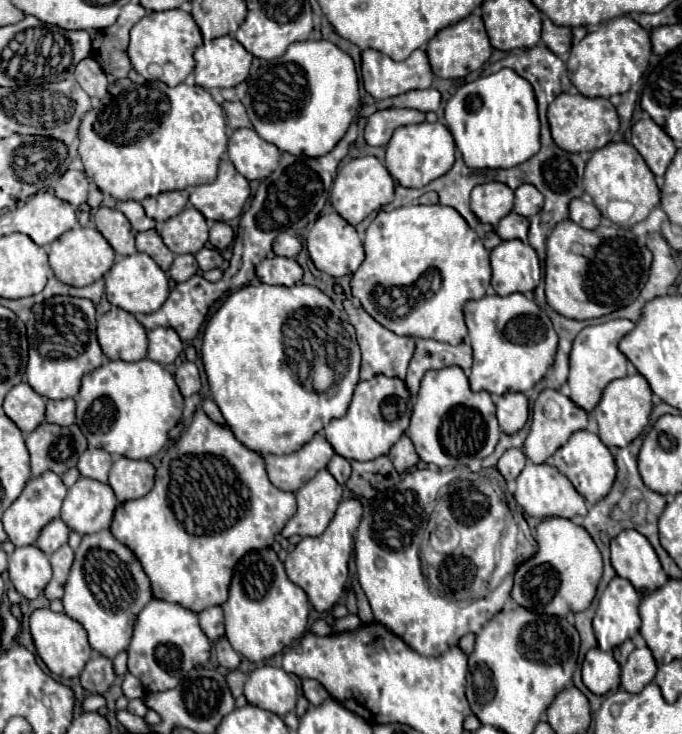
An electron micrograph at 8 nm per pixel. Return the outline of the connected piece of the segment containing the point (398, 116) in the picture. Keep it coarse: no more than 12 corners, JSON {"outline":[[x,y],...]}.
{"outline":[[379,109],[367,117],[363,137],[387,145],[397,127],[423,123],[417,109]]}

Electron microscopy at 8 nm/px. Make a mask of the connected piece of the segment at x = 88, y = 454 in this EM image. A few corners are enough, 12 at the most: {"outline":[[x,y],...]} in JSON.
{"outline":[[89,447],[77,463],[83,477],[107,483],[113,457]]}

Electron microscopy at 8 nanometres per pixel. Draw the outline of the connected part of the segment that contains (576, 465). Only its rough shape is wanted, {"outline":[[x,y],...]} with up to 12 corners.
{"outline":[[577,431],[551,463],[589,503],[617,467],[599,435]]}

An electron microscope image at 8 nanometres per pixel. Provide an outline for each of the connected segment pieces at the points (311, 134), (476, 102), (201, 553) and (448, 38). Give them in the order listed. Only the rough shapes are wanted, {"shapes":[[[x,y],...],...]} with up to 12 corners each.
{"shapes":[[[325,39],[261,61],[243,99],[279,151],[329,153],[359,111]],[[513,69],[457,89],[445,121],[465,163],[533,157],[537,101]],[[203,409],[111,533],[157,599],[227,601],[295,495]],[[475,13],[429,41],[433,73],[465,77],[491,57]]]}

